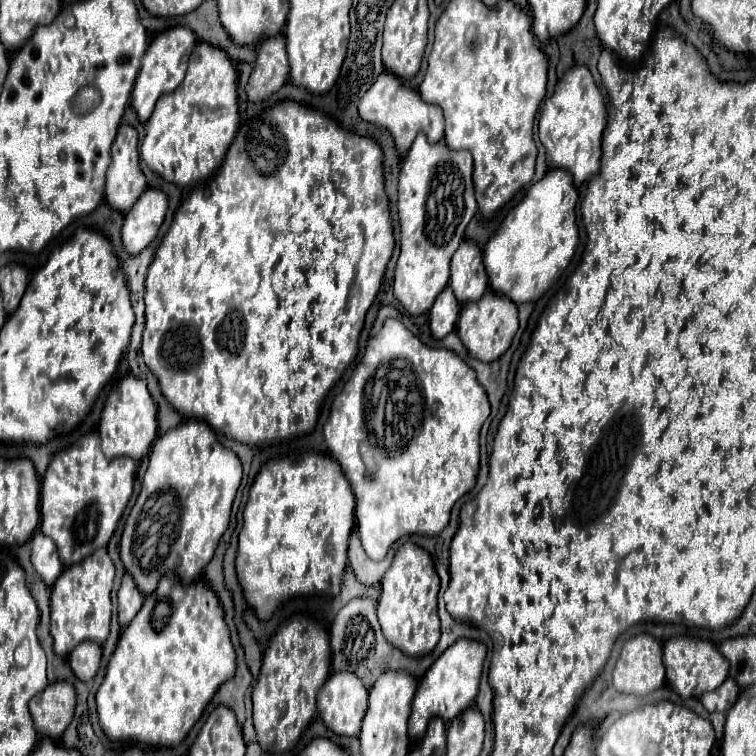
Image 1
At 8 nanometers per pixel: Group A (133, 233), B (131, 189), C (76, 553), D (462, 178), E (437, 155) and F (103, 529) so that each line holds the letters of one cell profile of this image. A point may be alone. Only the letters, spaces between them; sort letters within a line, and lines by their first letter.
A
B
C F
D E

